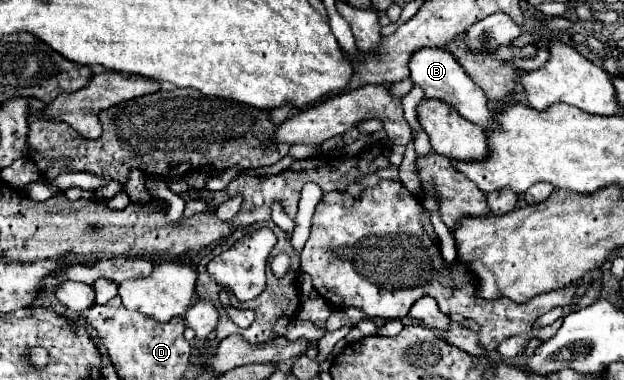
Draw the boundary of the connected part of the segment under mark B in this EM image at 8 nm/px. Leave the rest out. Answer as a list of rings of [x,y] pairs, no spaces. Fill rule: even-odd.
[[[421,48],[421,52],[413,54],[413,58],[409,62],[409,70],[411,70],[413,84],[423,88],[425,98],[441,100],[441,102],[453,106],[463,118],[481,126],[483,130],[495,130],[499,126],[497,120],[493,118],[493,110],[489,110],[489,106],[487,106],[485,92],[467,76],[467,72],[461,68],[461,64],[457,62],[457,58],[451,52],[441,50],[441,48]]]

